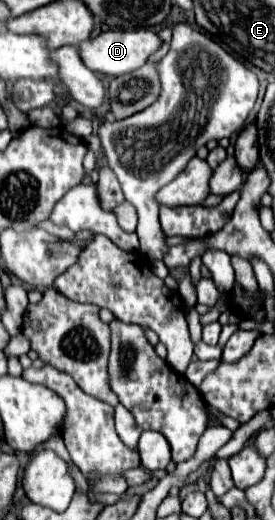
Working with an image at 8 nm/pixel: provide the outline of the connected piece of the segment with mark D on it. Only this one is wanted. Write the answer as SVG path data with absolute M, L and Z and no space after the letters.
M112 29L104 31L94 39L86 39L76 45L82 63L92 69L94 73L100 75L110 75L118 77L124 73L132 73L134 69L140 69L140 65L146 63L146 59L160 47L160 37L154 31L148 29L134 29L134 31L122 31L122 29Z

